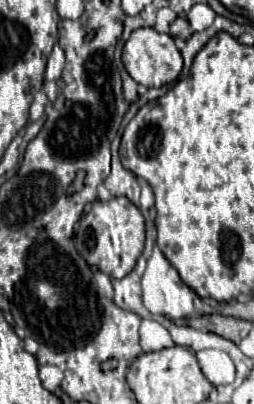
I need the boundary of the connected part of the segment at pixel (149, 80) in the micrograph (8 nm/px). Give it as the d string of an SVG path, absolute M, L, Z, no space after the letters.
M139 28L125 42L123 66L137 84L143 84L147 88L161 88L177 80L183 68L183 58L169 34L159 34L155 28Z

